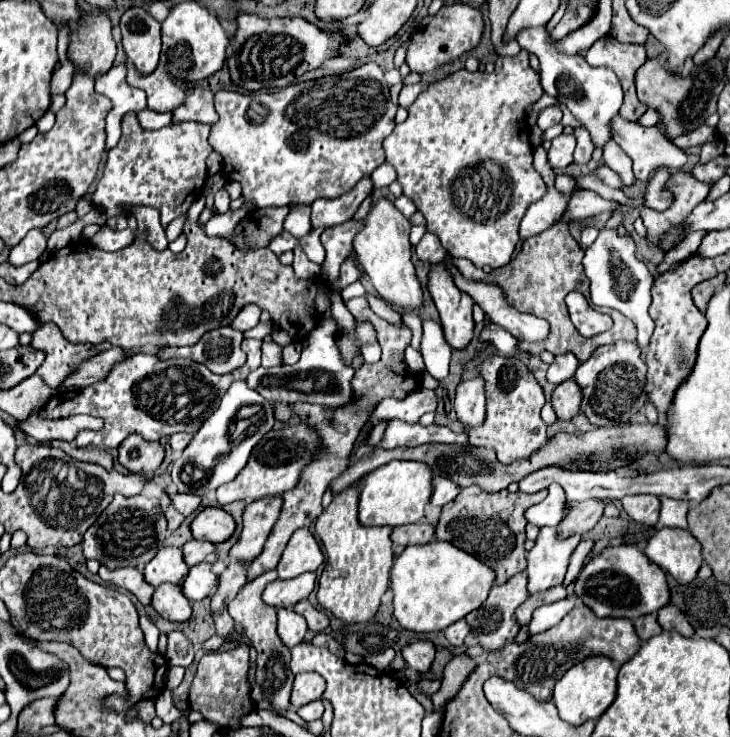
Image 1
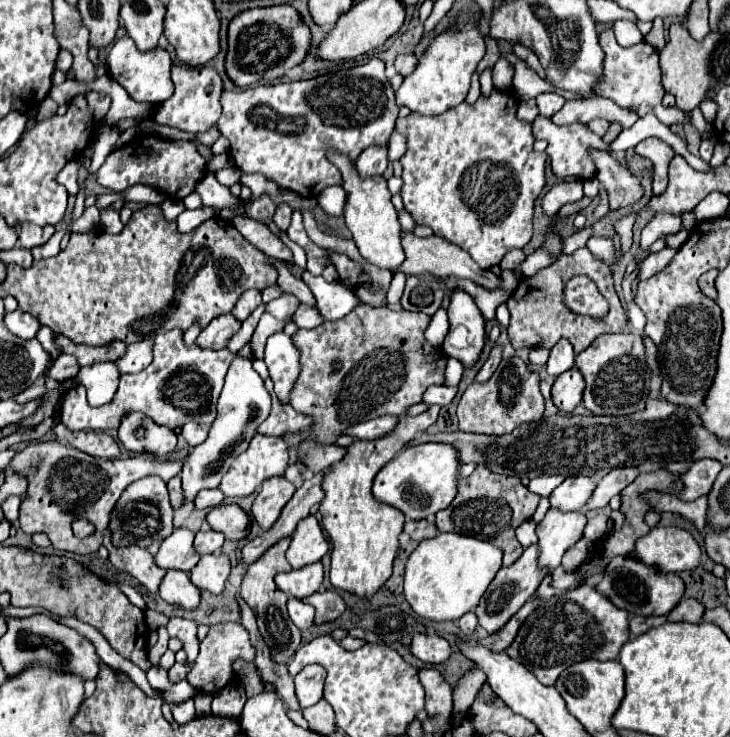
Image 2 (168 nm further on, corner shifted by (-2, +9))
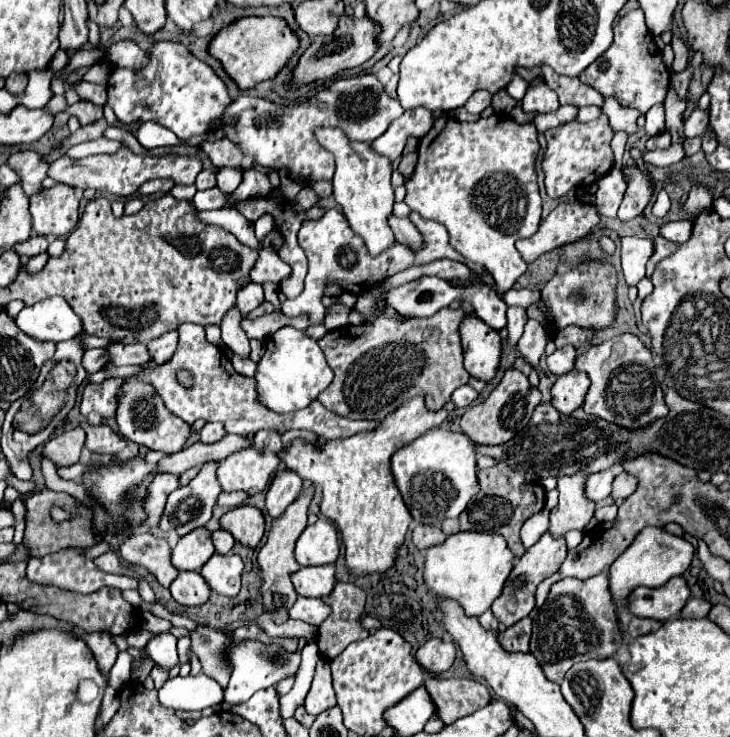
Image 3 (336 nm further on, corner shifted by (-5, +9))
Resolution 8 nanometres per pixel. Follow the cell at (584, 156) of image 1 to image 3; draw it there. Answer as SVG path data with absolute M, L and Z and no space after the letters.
M637 166L623 168L623 174L627 174L629 180L627 180L627 192L625 192L625 198L619 206L617 218L619 220L633 220L635 216L639 216L645 210L653 192L649 188L647 176Z

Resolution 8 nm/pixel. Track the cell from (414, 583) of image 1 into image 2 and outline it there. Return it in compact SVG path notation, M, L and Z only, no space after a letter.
M440 532L438 536L430 538L430 540L422 540L418 544L418 548L410 554L410 558L406 562L406 576L404 576L404 598L410 604L410 608L426 620L434 620L434 622L458 620L462 614L474 610L474 606L486 592L488 584L492 582L492 578L496 576L500 566L502 566L502 550L496 548L494 544L490 544L486 540L462 536L456 532L446 532L446 534Z

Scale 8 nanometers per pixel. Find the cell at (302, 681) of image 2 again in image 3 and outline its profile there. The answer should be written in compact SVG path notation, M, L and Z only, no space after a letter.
M321 658L317 662L315 678L313 678L311 690L309 690L307 700L305 700L305 710L315 716L315 714L321 714L321 712L333 708L335 704L337 704L337 698L335 698L335 690L333 690L329 662L325 658Z

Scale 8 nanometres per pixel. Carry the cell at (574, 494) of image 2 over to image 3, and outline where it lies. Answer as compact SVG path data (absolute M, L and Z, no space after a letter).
M611 466L609 470L601 470L597 474L591 474L587 478L587 496L593 500L593 502L599 502L599 500L605 500L609 494L611 494L611 486L613 486L613 478L617 476L619 468L617 466Z

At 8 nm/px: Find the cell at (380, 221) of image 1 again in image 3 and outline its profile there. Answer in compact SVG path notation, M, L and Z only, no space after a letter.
M319 126L315 130L315 138L335 156L337 170L333 176L333 196L341 206L351 230L365 240L371 256L381 254L395 242L393 230L387 224L387 218L393 210L393 186L391 186L393 162L371 150L371 144L349 140L341 128Z

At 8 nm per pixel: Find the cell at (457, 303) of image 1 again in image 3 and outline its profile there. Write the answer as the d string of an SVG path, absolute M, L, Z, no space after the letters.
M469 316L461 324L461 342L465 354L465 370L483 382L495 378L501 360L501 336L477 316Z

